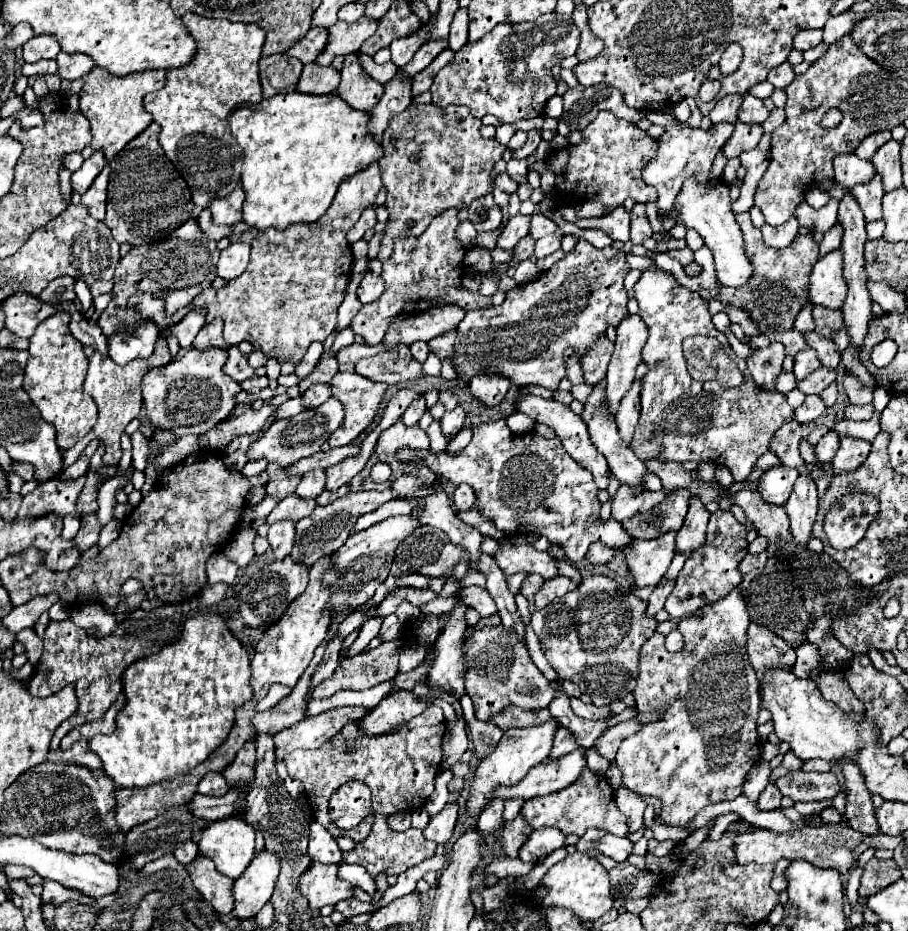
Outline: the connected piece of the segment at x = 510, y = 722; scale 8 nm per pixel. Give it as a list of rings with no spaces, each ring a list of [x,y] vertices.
[[[507,706],[501,714],[493,716],[489,722],[495,722],[501,730],[511,730],[511,728],[523,728],[523,726],[539,726],[545,720],[553,720],[553,716],[547,710],[527,712],[517,706]]]

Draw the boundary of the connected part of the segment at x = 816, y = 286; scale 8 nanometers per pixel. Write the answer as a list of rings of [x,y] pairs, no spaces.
[[[841,250],[827,254],[817,260],[811,272],[809,300],[813,306],[825,306],[831,310],[841,310],[847,294],[847,284],[843,278],[843,256]]]

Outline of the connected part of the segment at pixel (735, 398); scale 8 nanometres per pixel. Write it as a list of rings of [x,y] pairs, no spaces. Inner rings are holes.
[[[659,268],[643,270],[633,292],[639,302],[639,316],[643,318],[649,330],[649,338],[643,348],[643,362],[649,366],[649,372],[641,380],[643,382],[643,392],[641,392],[643,408],[641,408],[637,430],[633,432],[631,450],[637,454],[637,458],[643,458],[643,462],[649,458],[661,458],[661,462],[679,462],[679,464],[689,462],[689,460],[715,462],[719,466],[727,466],[735,482],[743,482],[751,474],[755,460],[763,452],[769,450],[769,442],[775,430],[779,430],[785,422],[793,420],[793,408],[787,404],[785,396],[779,394],[777,390],[757,390],[757,386],[753,386],[753,378],[749,378],[749,370],[743,366],[743,360],[739,362],[739,368],[745,376],[745,382],[739,388],[723,390],[719,382],[697,382],[689,376],[685,368],[685,358],[681,352],[683,338],[697,336],[697,334],[713,336],[729,354],[733,352],[725,334],[721,334],[713,326],[707,302],[697,292],[691,292],[689,288],[679,286],[677,280],[669,272],[659,270]]]

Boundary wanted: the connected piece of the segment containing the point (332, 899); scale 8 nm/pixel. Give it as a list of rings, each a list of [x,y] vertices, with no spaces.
[[[313,862],[313,866],[301,876],[301,880],[299,880],[299,892],[309,898],[309,906],[311,906],[311,908],[323,908],[323,906],[327,906],[327,904],[335,906],[335,904],[341,902],[341,900],[353,898],[355,888],[353,888],[349,882],[345,882],[345,880],[341,880],[341,878],[337,876],[337,868],[339,868],[339,864]]]

